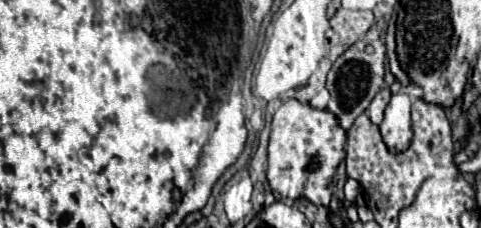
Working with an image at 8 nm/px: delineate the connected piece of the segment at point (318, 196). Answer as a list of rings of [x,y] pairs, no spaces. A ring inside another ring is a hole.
[[[287,99],[273,115],[267,149],[267,181],[281,197],[307,197],[315,205],[329,205],[333,197],[335,173],[345,159],[347,131],[327,109],[315,109],[309,103]]]

